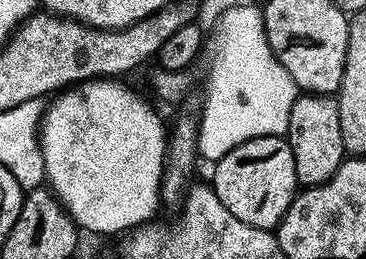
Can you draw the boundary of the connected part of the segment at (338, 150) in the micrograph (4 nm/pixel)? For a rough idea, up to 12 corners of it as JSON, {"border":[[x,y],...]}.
{"border":[[301,93],[286,135],[301,187],[346,160],[338,104]]}

